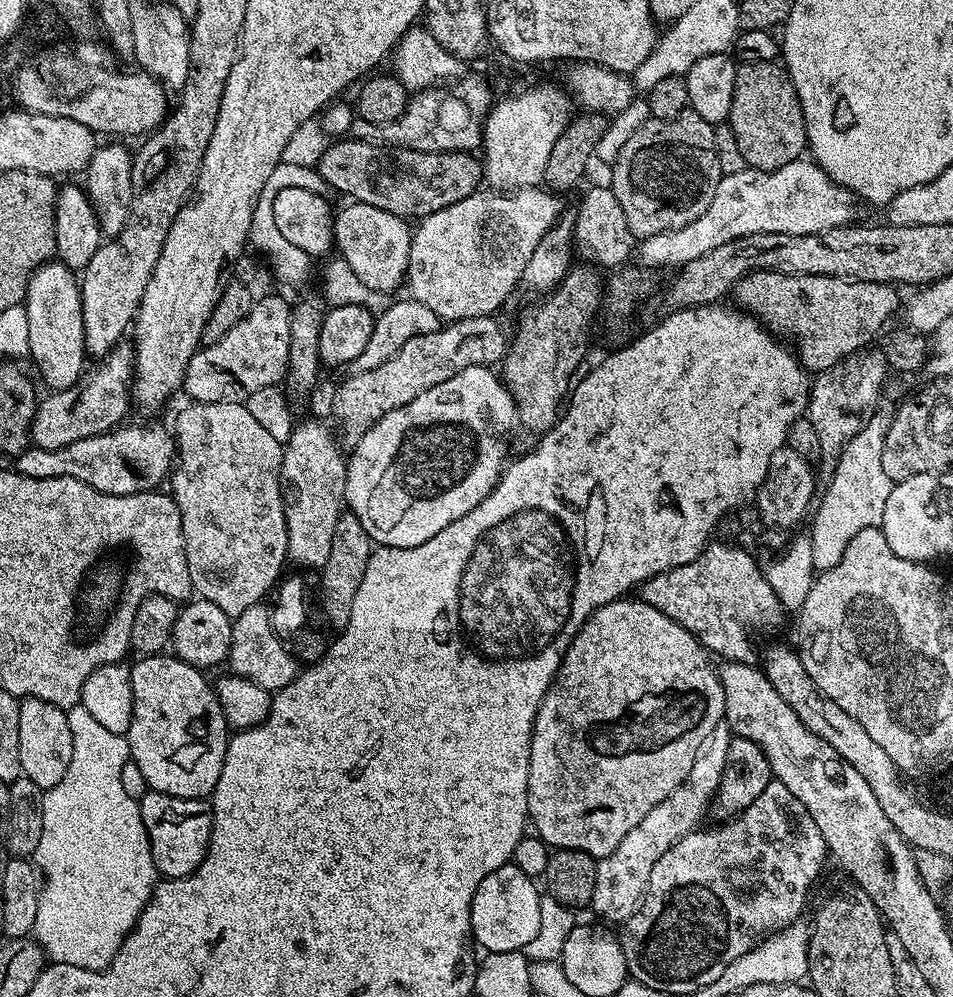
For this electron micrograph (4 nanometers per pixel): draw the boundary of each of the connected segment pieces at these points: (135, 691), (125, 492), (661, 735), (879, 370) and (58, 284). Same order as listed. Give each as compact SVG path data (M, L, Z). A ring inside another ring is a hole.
M157 654L155 656L145 656L137 659L137 664L131 665L132 674L132 694L133 694L133 712L132 720L129 722L129 730L126 735L128 741L128 751L130 753L131 763L138 766L138 770L142 770L142 774L146 777L149 789L153 792L161 792L167 796L176 798L190 798L191 800L202 800L211 797L218 786L218 778L222 774L222 766L226 758L226 750L230 739L230 729L228 727L228 719L224 716L224 711L220 705L220 699L216 697L216 689L210 683L201 669L195 668L192 664L187 664L185 660L177 658L172 654Z
M132 424L129 428L117 427L107 431L103 435L84 437L76 440L72 445L66 445L62 449L42 449L30 446L21 456L15 457L15 471L30 478L58 478L69 476L80 480L83 484L89 484L94 490L111 496L129 496L135 492L146 492L157 487L160 479L167 477L174 467L176 455L176 441L173 433L164 428L139 428Z
M621 598L610 602L606 606L597 608L586 623L580 627L580 632L573 638L572 645L568 647L568 653L560 663L560 673L555 678L547 695L544 696L542 706L536 715L536 725L532 731L532 746L530 748L530 774L528 775L528 814L531 823L536 824L535 831L541 840L553 849L573 848L582 850L594 857L609 856L612 851L662 802L676 789L683 784L684 779L690 774L690 770L696 761L696 755L700 752L702 742L708 739L712 729L700 728L697 732L676 732L676 716L672 713L672 704L668 700L644 700L647 696L664 696L667 692L688 692L688 704L697 708L704 715L704 724L712 728L716 723L725 719L724 715L724 683L720 680L717 669L712 668L710 653L691 632L687 632L678 622L666 618L654 606L643 604L639 598Z
M864 350L819 373L809 391L808 419L816 430L821 454L814 470L817 495L822 496L834 480L841 455L847 445L875 415L882 384L888 367L881 351Z
M49 262L37 271L28 285L26 311L31 335L34 337L34 356L41 364L40 372L52 390L74 387L81 380L84 371L84 302L80 298L78 276L73 269L61 262Z

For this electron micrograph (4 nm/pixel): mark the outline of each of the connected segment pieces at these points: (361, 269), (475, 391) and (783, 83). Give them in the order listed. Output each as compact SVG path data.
M355 202L349 205L349 208L337 211L334 216L335 251L348 263L359 281L370 290L396 294L408 275L413 233L409 221L386 210L378 210L378 206Z
M471 364L466 370L454 374L454 378L444 380L438 386L418 394L418 398L406 400L403 404L396 405L394 410L390 410L381 420L376 421L376 425L373 428L365 430L363 438L358 442L358 446L351 449L350 455L346 460L348 473L344 483L346 508L351 515L358 518L358 522L362 522L366 534L377 545L385 548L422 546L422 542L434 538L434 534L438 534L438 530L450 526L450 522L462 518L470 510L478 508L480 503L495 488L497 480L502 475L502 465L505 463L504 435L507 434L508 427L513 427L516 424L516 403L512 401L512 395L508 393L508 387L504 385L503 379L497 373L495 376L492 372L495 371L484 364Z
M750 61L741 63L736 69L736 77L734 78L733 86L733 101L730 102L730 110L726 119L726 127L729 128L734 136L734 142L738 144L738 154L742 154L745 165L749 168L756 168L759 172L773 172L782 166L786 166L790 162L801 159L805 155L808 147L808 135L806 134L806 122L802 114L802 108L798 102L798 96L794 90L794 86L790 82L787 72L779 63L773 61Z

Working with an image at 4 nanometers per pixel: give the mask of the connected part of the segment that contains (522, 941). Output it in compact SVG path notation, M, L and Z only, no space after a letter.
M492 872L482 878L478 890L472 899L472 934L475 943L484 947L485 953L491 952L519 952L527 949L529 942L538 934L540 925L540 902L542 892L536 889L537 881L533 877L522 873L520 880L496 880Z

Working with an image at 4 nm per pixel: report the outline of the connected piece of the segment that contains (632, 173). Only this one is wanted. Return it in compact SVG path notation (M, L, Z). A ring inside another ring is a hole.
M685 110L669 120L649 118L629 138L626 146L622 146L615 164L611 165L610 172L610 187L622 208L625 226L633 237L647 238L678 230L694 222L694 218L700 217L714 199L714 190L722 175L716 157L716 128L691 110Z

